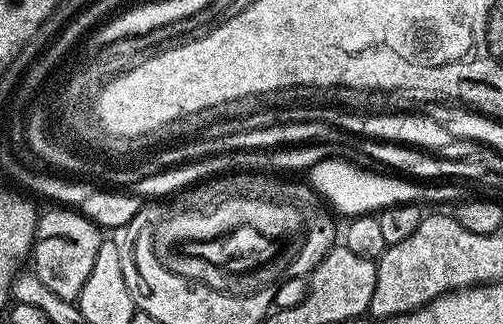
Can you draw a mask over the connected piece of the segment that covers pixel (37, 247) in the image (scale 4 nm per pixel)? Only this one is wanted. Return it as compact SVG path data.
M51 206L48 209L47 213L44 211L40 215L35 227L35 241L31 247L29 260L30 263L35 263L32 265L37 278L41 278L41 282L45 282L45 286L49 286L49 290L53 290L53 294L57 294L57 298L78 301L81 286L85 286L89 273L93 271L93 261L97 258L97 250L101 250L105 236L99 225L79 212L74 212L71 208Z

